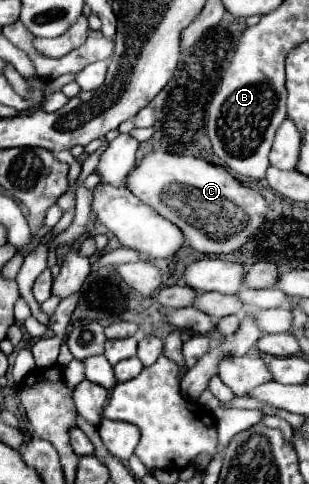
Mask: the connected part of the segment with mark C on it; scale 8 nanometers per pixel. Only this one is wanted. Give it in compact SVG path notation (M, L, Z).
M149 153L129 173L125 185L135 197L183 229L189 247L201 253L233 253L255 237L269 213L267 199L239 183L221 165L177 153Z

